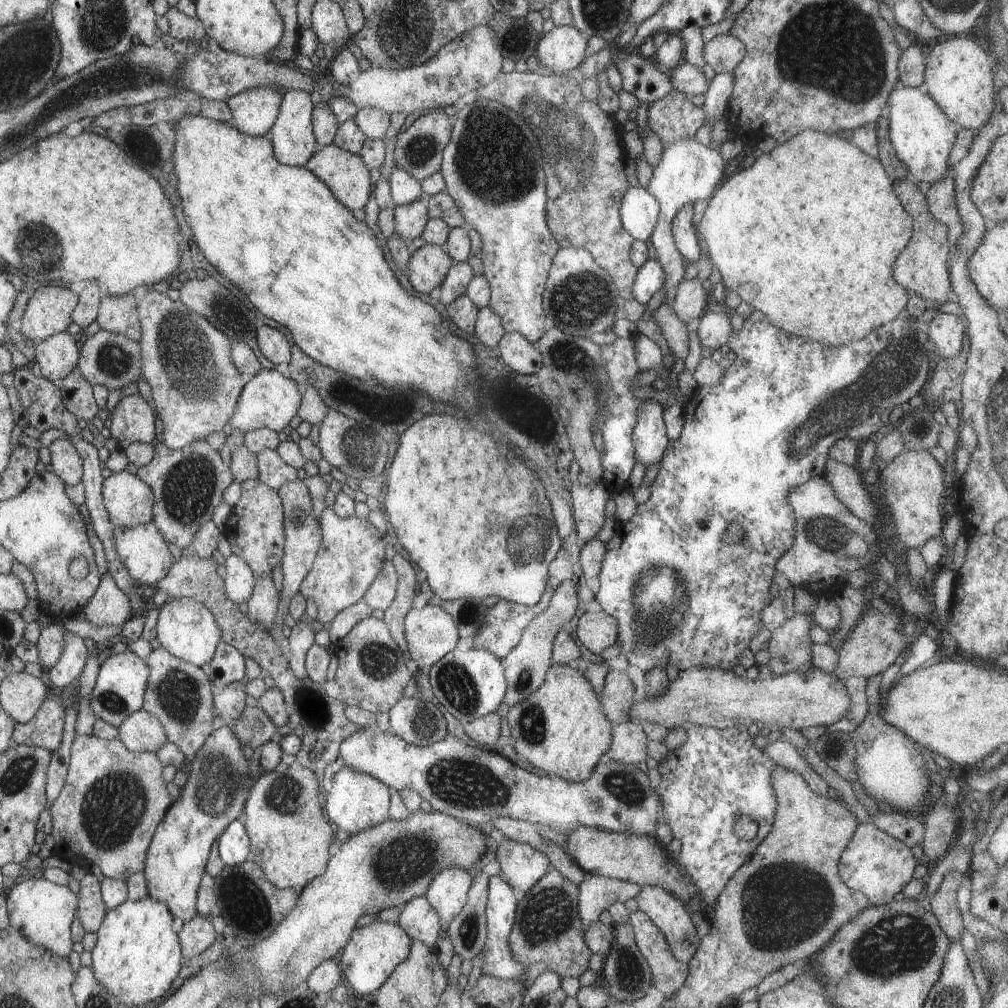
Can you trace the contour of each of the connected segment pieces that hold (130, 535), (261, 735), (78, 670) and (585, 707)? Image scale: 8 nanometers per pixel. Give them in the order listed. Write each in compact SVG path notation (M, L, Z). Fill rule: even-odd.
M144 524L136 526L136 528L114 527L114 546L116 546L116 554L122 560L124 568L128 570L128 574L132 576L132 580L139 585L156 586L162 578L165 578L174 564L174 558L170 554L170 550L166 548L166 539L156 524Z
M258 706L248 707L243 712L243 716L238 718L238 722L230 728L238 736L241 744L250 744L252 749L267 744L278 732L266 712Z
M62 622L59 625L64 632L62 655L52 669L45 671L45 676L55 691L70 692L72 682L80 677L86 667L88 651L84 638L66 630Z
M554 662L544 684L526 700L511 707L507 716L518 757L544 770L549 777L576 783L588 780L612 744L613 725L602 712L594 688L578 670L568 665Z

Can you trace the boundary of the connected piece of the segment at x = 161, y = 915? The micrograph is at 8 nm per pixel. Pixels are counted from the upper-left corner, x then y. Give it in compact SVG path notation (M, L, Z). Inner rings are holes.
M144 898L144 900L130 901L129 899L117 908L108 910L107 917L104 918L103 926L95 933L97 937L96 947L92 950L92 965L96 980L110 992L119 1004L124 1006L138 1006L154 1002L162 998L172 982L178 977L180 972L180 962L182 962L182 952L178 934L172 932L172 914L164 902Z

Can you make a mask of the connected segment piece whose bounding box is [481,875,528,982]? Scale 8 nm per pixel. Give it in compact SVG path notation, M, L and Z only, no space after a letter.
M499 875L489 878L488 884L488 901L485 911L486 918L486 934L487 940L483 953L482 963L482 975L488 974L488 976L494 976L498 980L504 980L504 982L512 982L512 980L522 980L526 978L526 966L516 962L514 956L512 956L512 950L510 950L509 938L516 922L516 910L518 908L518 898L514 894L514 890L510 887Z

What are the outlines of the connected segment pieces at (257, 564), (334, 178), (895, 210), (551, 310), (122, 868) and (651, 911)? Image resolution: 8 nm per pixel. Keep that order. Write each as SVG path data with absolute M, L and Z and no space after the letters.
M248 480L241 483L242 497L232 507L227 525L222 530L230 545L232 553L248 566L256 579L260 576L271 576L272 569L283 561L284 536L284 512L282 500L276 490L266 486L257 480Z
M331 143L328 146L324 146L324 148L319 148L315 153L315 157L307 165L307 170L310 170L317 178L320 178L330 188L332 194L336 196L336 200L350 211L362 210L370 201L370 196L374 189L372 180L370 180L370 170L358 155L351 154Z
M811 129L796 134L791 140L776 146L768 154L760 153L750 168L734 174L730 180L718 186L696 227L696 232L706 242L707 253L714 268L722 275L726 291L736 292L743 302L755 310L760 310L776 328L812 342L820 342L825 346L844 346L861 340L872 330L898 319L898 314L905 311L910 297L908 292L894 280L893 266L898 254L912 239L912 230L913 220L902 207L898 196L894 194L893 182L884 166L877 159L853 146L848 135L828 135Z
M560 247L552 260L543 295L544 312L552 318L552 326L568 335L590 339L592 334L612 330L620 303L608 272L596 264L588 250Z
M76 736L71 747L71 758L68 764L68 773L66 778L66 785L56 800L52 802L50 806L50 812L52 813L52 833L55 841L53 855L60 856L73 866L79 866L82 868L91 868L94 864L98 868L102 869L102 874L105 878L124 881L134 874L143 872L146 869L147 850L151 846L151 842L154 840L155 834L158 831L158 824L163 823L163 819L167 815L167 811L171 809L172 798L168 794L168 788L166 788L166 782L162 778L162 760L159 756L152 752L136 753L126 749L126 746L117 738L115 740L103 740L96 738L96 736Z
M649 885L642 887L635 898L638 911L644 912L664 934L672 956L678 962L688 963L700 946L701 939L683 902L661 887Z

